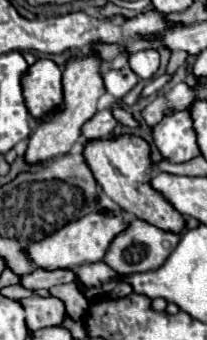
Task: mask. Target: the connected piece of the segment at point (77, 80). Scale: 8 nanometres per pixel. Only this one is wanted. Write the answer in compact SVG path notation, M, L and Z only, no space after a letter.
M85 55L83 59L71 59L67 63L67 69L63 71L63 101L61 109L53 111L45 121L39 121L35 131L29 139L29 149L25 153L25 159L29 163L41 163L51 161L57 155L69 153L73 143L81 137L81 127L85 121L89 121L97 111L97 99L105 93L103 79L99 73L101 61L95 55Z

